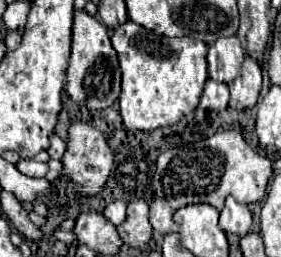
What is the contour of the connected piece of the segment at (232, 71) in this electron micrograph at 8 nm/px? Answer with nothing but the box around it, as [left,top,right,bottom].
[208,35,245,83]

